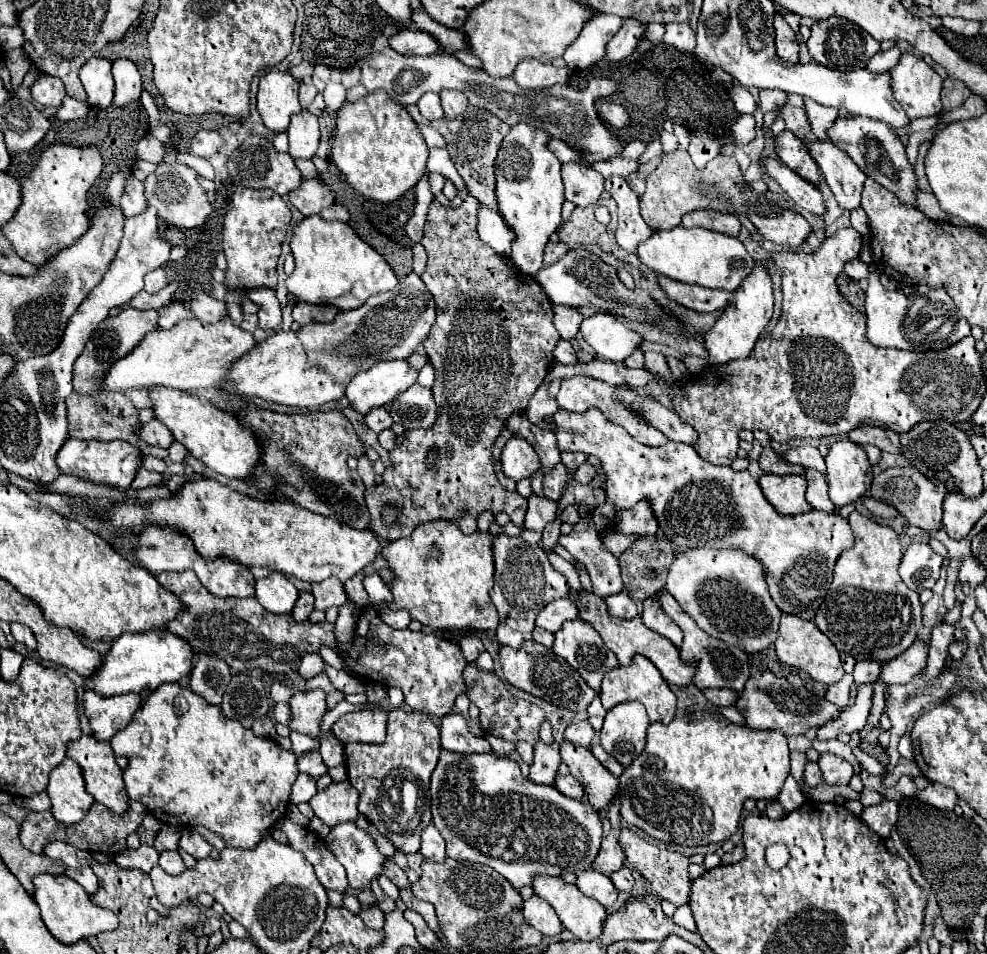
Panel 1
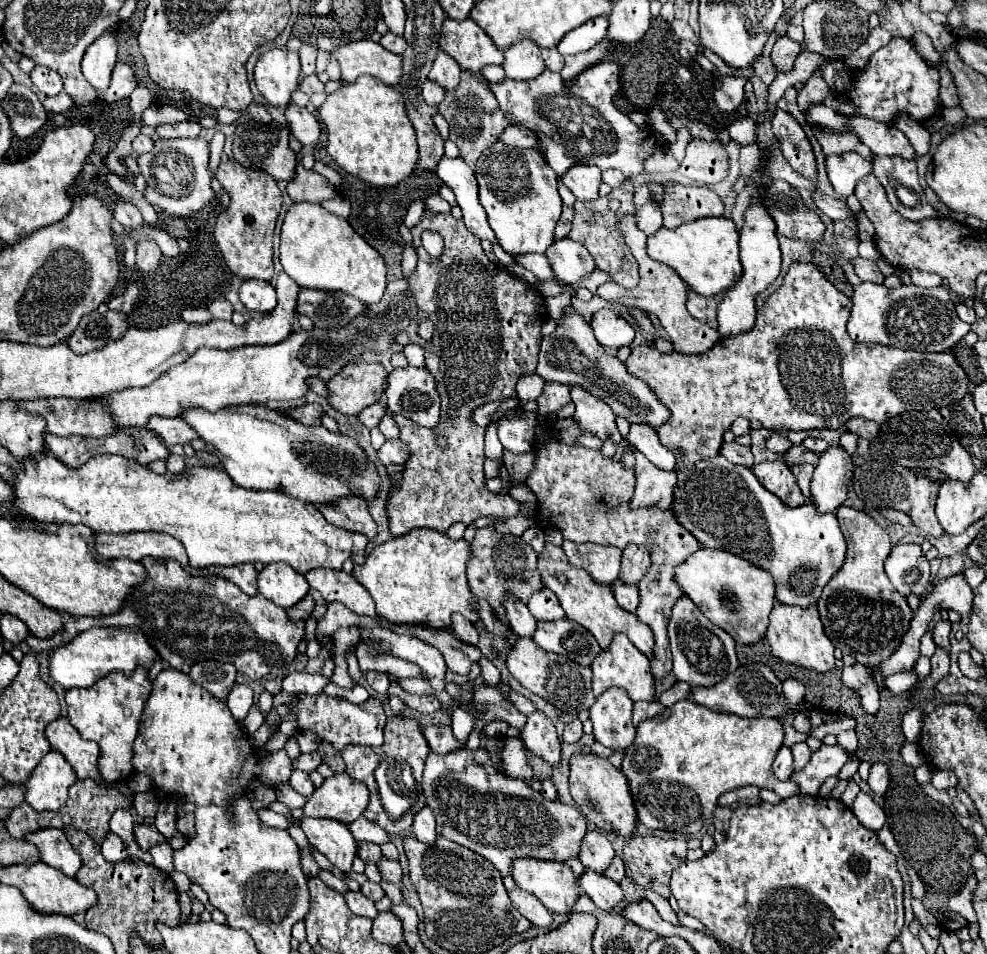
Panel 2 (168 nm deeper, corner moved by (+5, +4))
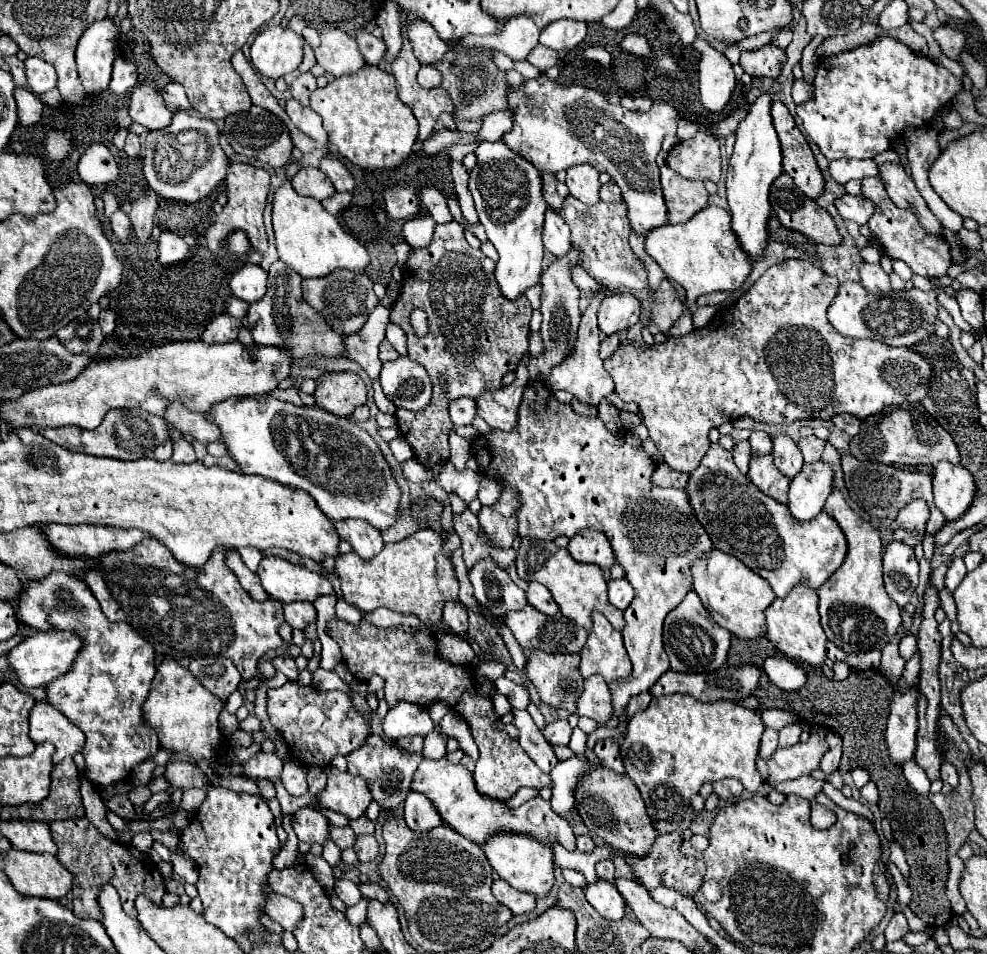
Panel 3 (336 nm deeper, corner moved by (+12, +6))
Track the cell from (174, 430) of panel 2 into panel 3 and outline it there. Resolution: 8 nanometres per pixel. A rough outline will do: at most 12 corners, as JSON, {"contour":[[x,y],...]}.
{"contour":[[167,406],[163,418],[173,430],[203,444],[221,440],[205,414]]}

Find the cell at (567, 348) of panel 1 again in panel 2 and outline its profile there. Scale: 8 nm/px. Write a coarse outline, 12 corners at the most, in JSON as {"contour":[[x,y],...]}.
{"contour":[[574,306],[542,338],[536,374],[578,384],[628,422],[670,416],[598,344]]}

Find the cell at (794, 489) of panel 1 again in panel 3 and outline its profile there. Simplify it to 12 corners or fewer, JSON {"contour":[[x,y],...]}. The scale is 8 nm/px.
{"contour":[[753,456],[749,480],[773,500],[787,504],[789,480],[773,456]]}

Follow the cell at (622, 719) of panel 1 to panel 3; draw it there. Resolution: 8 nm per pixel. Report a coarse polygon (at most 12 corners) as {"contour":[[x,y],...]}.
{"contour":[[597,674],[585,680],[577,712],[605,726],[613,718],[611,690]]}

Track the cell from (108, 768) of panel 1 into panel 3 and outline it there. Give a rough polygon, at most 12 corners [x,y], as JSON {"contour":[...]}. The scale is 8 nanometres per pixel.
{"contour":[[47,702],[31,710],[35,744],[55,746],[55,764],[85,748],[85,734]]}

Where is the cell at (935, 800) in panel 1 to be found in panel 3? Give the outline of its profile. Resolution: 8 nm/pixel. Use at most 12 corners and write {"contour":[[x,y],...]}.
{"contour":[[949,762],[941,764],[941,782],[957,786],[957,770]]}

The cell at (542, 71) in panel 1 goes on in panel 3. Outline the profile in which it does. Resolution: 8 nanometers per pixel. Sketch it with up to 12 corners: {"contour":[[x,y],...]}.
{"contour":[[531,18],[507,20],[499,34],[467,34],[463,42],[527,60],[539,44]]}

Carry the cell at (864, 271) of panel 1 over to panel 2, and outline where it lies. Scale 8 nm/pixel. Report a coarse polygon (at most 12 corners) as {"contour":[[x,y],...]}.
{"contour":[[854,260],[862,282],[882,284],[884,274],[874,260]]}

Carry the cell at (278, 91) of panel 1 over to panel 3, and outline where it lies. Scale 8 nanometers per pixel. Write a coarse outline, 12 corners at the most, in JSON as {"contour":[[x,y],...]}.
{"contour":[[267,28],[251,44],[251,64],[279,80],[299,68],[303,38]]}

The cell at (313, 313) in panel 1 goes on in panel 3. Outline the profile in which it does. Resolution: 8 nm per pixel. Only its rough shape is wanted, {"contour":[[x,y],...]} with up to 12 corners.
{"contour":[[367,274],[303,280],[303,300],[357,334],[379,298]]}

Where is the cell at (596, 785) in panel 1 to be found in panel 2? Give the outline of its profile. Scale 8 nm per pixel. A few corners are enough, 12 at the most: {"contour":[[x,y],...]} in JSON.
{"contour":[[596,754],[570,758],[570,794],[600,832],[636,834],[622,770]]}

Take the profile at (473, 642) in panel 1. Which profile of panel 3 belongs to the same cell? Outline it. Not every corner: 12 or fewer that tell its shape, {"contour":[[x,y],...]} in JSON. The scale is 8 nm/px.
{"contour":[[447,602],[443,622],[453,634],[467,634],[467,608]]}

